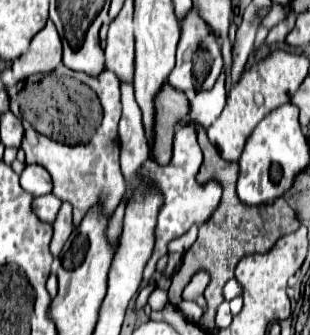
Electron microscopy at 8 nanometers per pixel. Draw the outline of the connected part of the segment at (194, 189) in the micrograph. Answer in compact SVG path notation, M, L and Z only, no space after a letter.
M183 125L175 129L175 143L173 143L173 161L167 167L159 167L157 163L147 163L143 169L147 169L145 173L149 173L147 177L153 177L153 181L159 185L159 189L165 195L165 203L163 209L159 211L159 221L155 227L155 249L153 255L147 263L143 271L143 281L148 281L156 271L156 264L165 253L167 253L167 245L169 241L181 237L183 233L189 231L189 227L193 223L203 223L209 219L209 215L213 213L215 205L219 203L221 197L221 187L215 181L209 181L207 185L199 185L195 181L195 175L199 173L203 155L201 149L197 145L197 131L193 125Z

